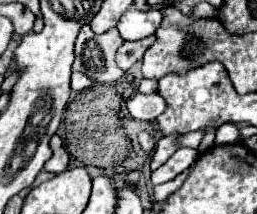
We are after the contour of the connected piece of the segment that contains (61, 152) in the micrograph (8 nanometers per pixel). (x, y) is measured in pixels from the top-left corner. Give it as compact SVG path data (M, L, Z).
M53 135L49 147L51 147L53 155L51 155L51 159L45 163L43 169L45 169L45 171L51 171L51 173L61 173L61 171L65 171L65 169L67 169L67 163L69 163L69 155L67 155L67 151L65 151L65 147L63 147L61 137L59 137L59 135Z

